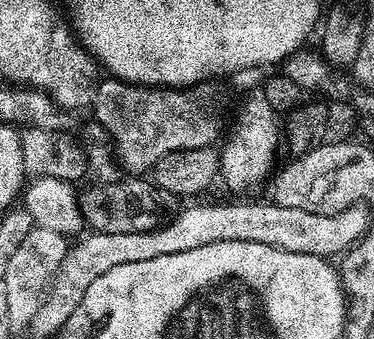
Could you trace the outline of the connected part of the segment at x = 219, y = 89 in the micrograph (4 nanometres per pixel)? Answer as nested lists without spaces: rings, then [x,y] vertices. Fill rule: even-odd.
[[[104,78],[97,83],[90,112],[93,112],[91,115],[94,120],[100,123],[109,135],[119,167],[128,174],[144,174],[159,160],[166,158],[166,154],[174,154],[178,150],[207,148],[221,139],[226,128],[224,111],[228,108],[228,100],[224,97],[224,88],[220,84],[223,83],[205,82],[191,84],[188,88],[147,88],[145,84],[128,84],[125,80]]]

